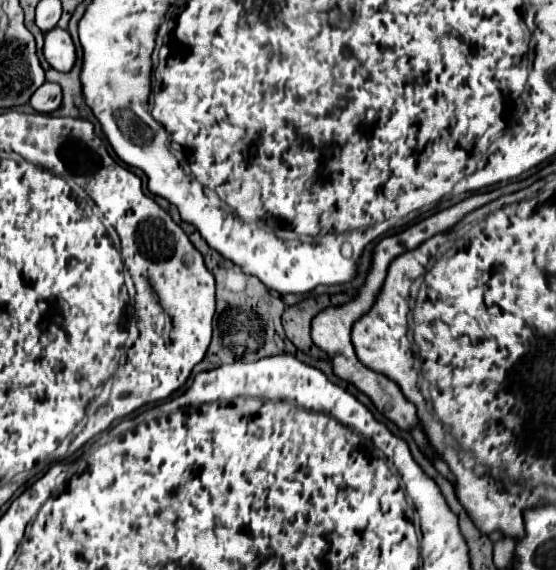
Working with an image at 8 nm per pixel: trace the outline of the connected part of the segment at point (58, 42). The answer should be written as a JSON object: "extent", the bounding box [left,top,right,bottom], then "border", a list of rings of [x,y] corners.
{"extent":[44,26,76,72],"border":[[[56,26],[54,30],[46,32],[44,58],[48,60],[48,64],[52,68],[56,68],[60,72],[68,72],[74,66],[76,50],[74,50],[74,42],[72,42],[68,30],[62,30]]]}

